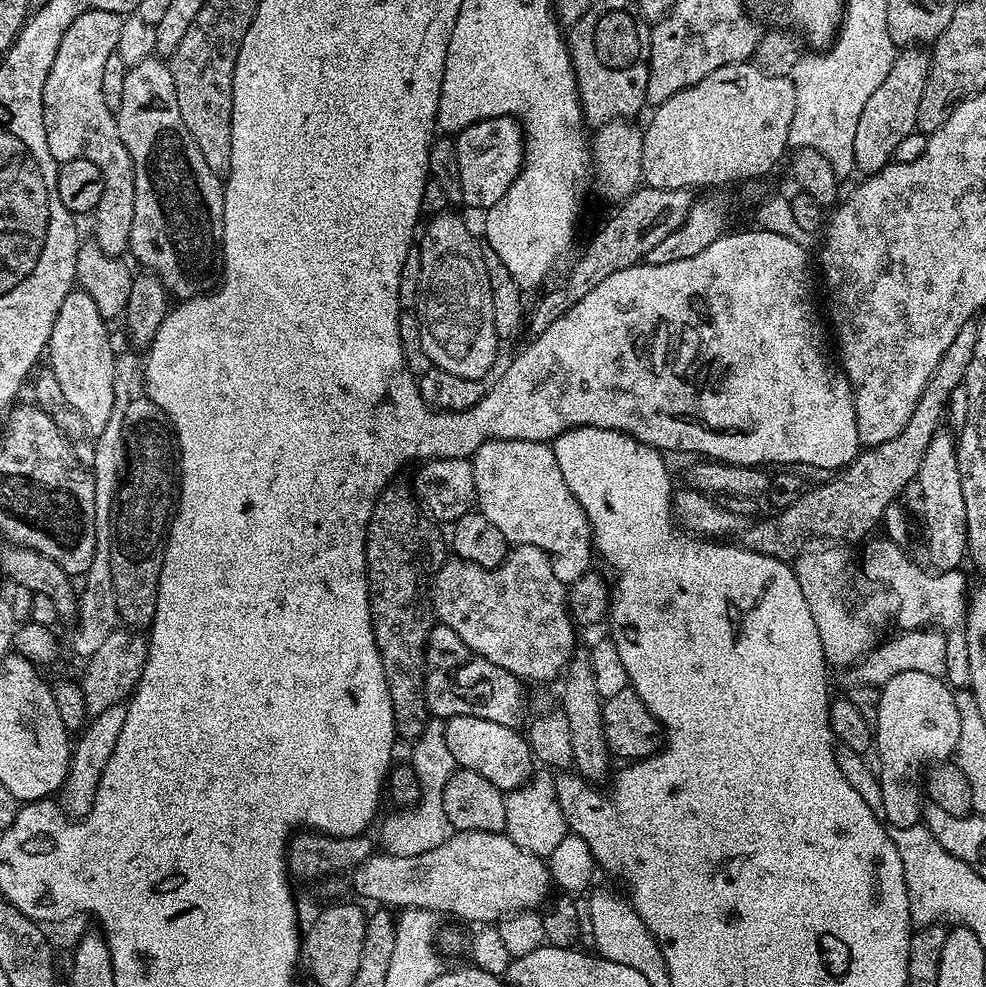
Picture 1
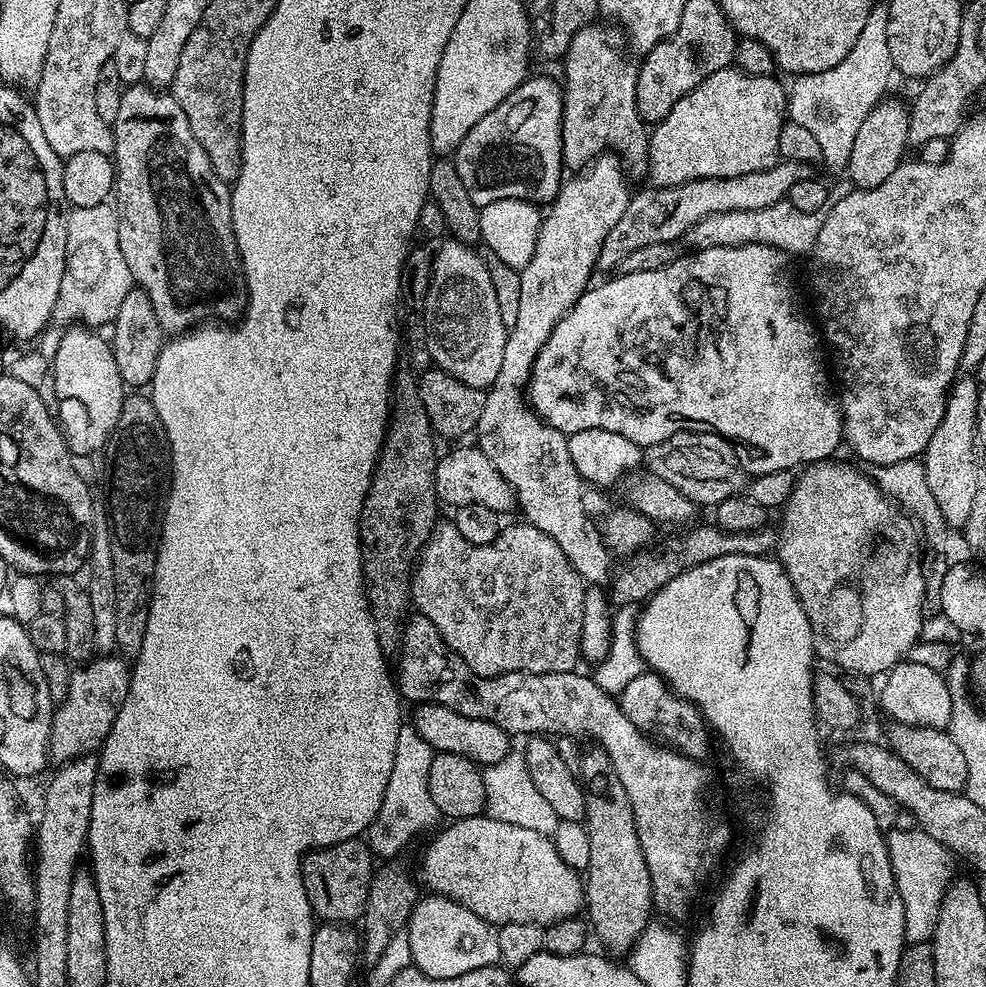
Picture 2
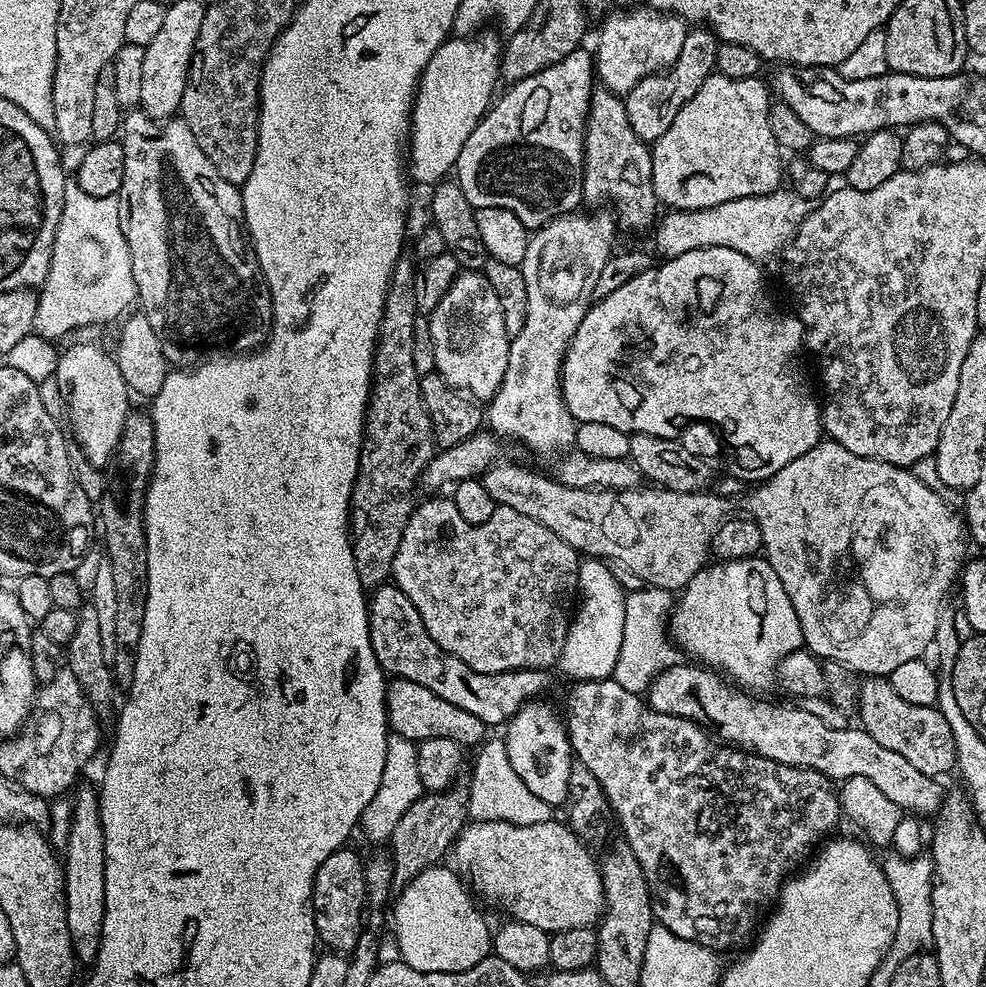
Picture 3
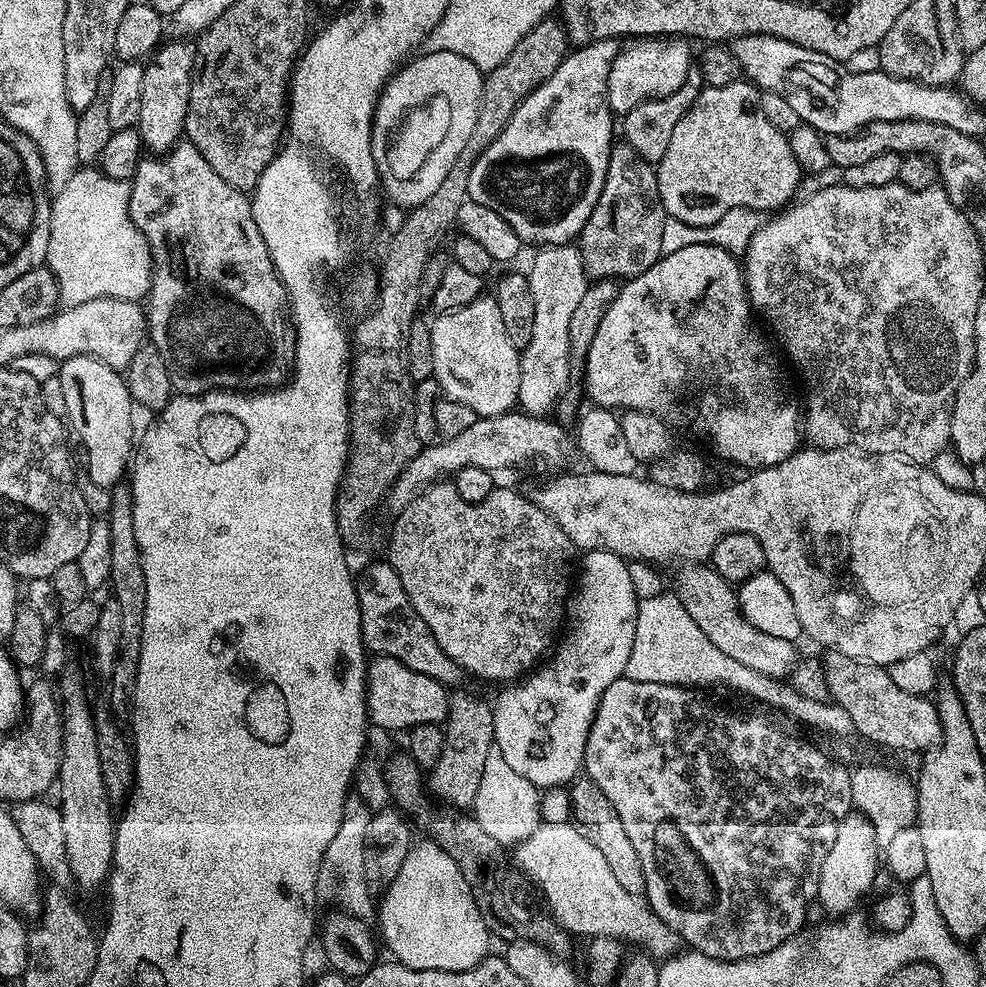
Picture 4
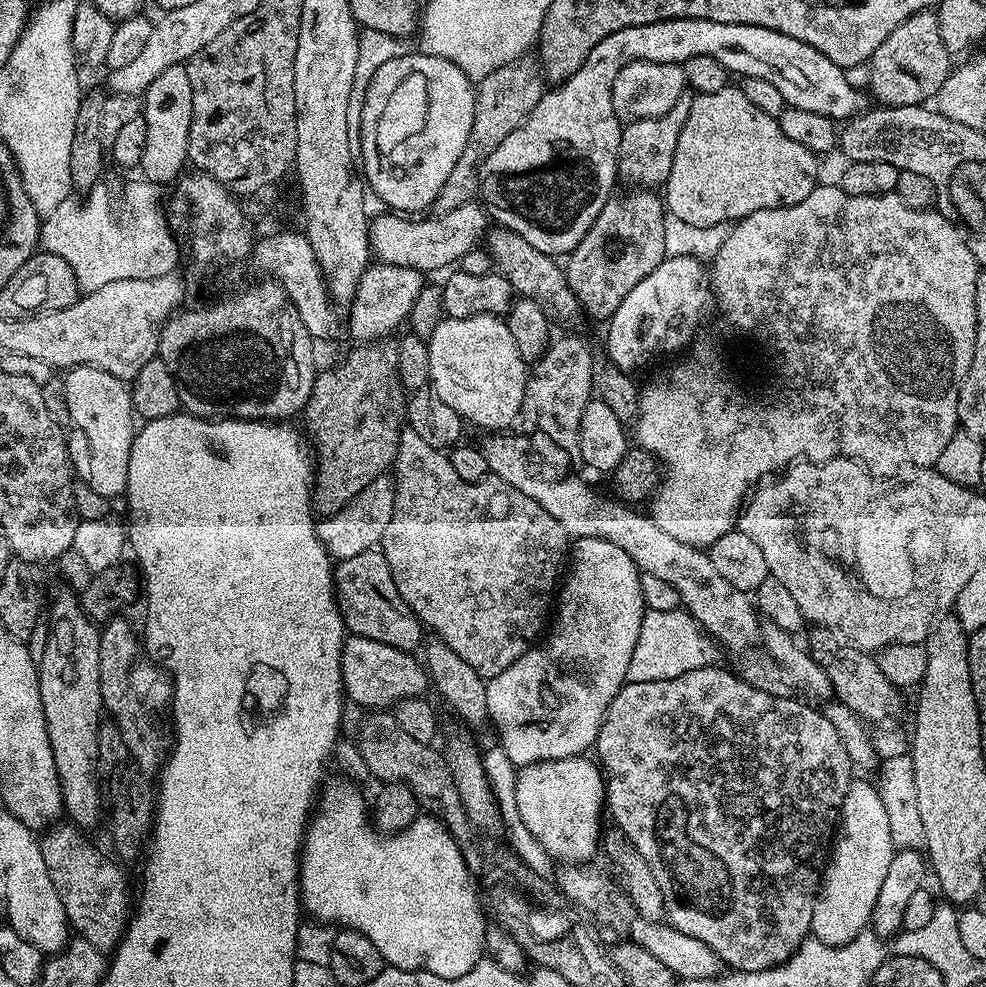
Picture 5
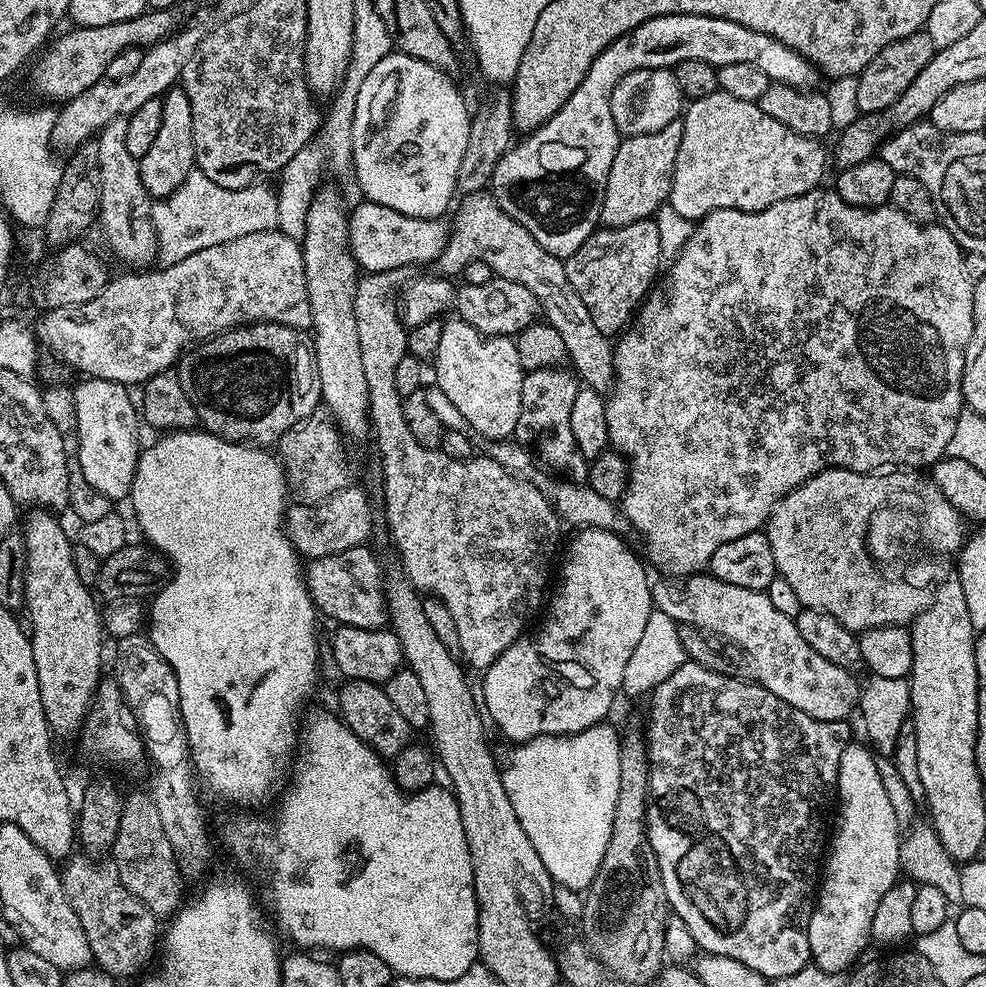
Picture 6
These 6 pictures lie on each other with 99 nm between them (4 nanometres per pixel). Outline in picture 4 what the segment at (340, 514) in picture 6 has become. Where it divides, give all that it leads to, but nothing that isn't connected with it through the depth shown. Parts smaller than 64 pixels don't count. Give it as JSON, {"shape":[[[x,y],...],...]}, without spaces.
{"shape":[[[513,410],[497,416],[481,416],[474,422],[474,426],[462,430],[462,434],[457,434],[455,438],[450,438],[450,442],[421,447],[420,452],[393,482],[392,489],[388,491],[386,497],[386,508],[388,504],[392,514],[399,514],[406,506],[410,506],[410,502],[414,502],[414,498],[422,495],[431,484],[443,481],[445,478],[455,477],[456,472],[466,466],[482,466],[482,470],[493,474],[499,473],[499,468],[512,468],[515,464],[533,464],[540,472],[552,472],[548,474],[560,474],[571,469],[568,467],[578,460],[578,445],[569,433],[567,436],[558,425],[551,424],[550,421],[551,419],[548,418],[530,416],[523,410]]]}

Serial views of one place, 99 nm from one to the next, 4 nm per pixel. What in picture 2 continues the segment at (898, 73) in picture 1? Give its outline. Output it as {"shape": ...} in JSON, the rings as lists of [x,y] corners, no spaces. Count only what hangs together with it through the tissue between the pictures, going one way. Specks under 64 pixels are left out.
{"shape":[[[885,98],[872,107],[862,126],[858,126],[846,169],[846,176],[852,180],[855,189],[882,186],[882,182],[886,182],[886,178],[890,178],[890,174],[894,174],[894,170],[905,163],[904,148],[909,147],[908,109],[909,105],[905,101],[903,104],[900,100]]]}

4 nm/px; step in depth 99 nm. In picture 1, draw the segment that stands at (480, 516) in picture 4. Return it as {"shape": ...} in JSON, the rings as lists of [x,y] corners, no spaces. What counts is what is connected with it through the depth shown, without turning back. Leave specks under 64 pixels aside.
{"shape":[[[517,544],[509,551],[503,564],[490,569],[483,568],[477,564],[472,564],[469,560],[459,558],[445,559],[444,563],[436,569],[434,573],[436,581],[432,584],[432,608],[431,611],[436,611],[435,619],[441,624],[450,626],[450,630],[454,630],[454,634],[458,634],[458,638],[462,642],[466,642],[469,653],[473,657],[481,656],[486,658],[486,662],[494,662],[494,666],[498,666],[502,670],[506,670],[511,676],[520,677],[521,681],[529,682],[528,680],[552,680],[561,675],[567,669],[568,663],[572,660],[576,648],[576,631],[577,625],[569,615],[568,608],[568,588],[554,574],[552,569],[552,557],[548,556],[542,550],[538,550],[538,546],[526,546],[525,544]]]}

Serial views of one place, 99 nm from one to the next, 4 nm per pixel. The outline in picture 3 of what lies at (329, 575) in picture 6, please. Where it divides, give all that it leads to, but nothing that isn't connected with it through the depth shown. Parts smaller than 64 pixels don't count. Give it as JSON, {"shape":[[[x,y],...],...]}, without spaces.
{"shape":[[[385,582],[371,593],[368,601],[368,625],[370,642],[374,646],[374,658],[378,658],[380,667],[389,677],[397,680],[418,682],[426,690],[434,690],[438,698],[446,698],[450,706],[474,714],[485,726],[492,724],[507,725],[523,704],[535,701],[536,696],[548,684],[549,673],[534,668],[524,668],[521,672],[499,672],[486,674],[476,672],[466,662],[454,658],[426,630],[414,602],[406,598],[395,583]]]}

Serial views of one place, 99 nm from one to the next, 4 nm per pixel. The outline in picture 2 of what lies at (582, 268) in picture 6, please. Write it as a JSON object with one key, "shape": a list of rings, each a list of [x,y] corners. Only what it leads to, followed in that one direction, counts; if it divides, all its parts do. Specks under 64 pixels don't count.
{"shape":[[[593,22],[578,30],[562,57],[564,118],[560,129],[564,167],[583,170],[593,158],[607,150],[620,157],[633,177],[644,178],[648,176],[650,132],[640,119],[636,105],[638,68],[628,61],[625,37],[615,27],[607,28],[600,23]]]}

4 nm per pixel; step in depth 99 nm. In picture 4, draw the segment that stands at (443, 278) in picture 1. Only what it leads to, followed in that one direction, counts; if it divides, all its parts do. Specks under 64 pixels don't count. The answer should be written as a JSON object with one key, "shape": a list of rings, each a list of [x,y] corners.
{"shape":[[[481,294],[474,302],[470,302],[466,306],[456,308],[452,312],[441,312],[435,317],[436,321],[431,321],[432,341],[434,342],[434,370],[432,371],[436,383],[442,386],[442,390],[454,402],[462,402],[462,406],[470,406],[470,410],[476,412],[477,417],[481,416],[497,416],[498,414],[506,414],[513,411],[518,404],[518,382],[520,381],[520,353],[521,349],[514,346],[514,342],[510,342],[510,338],[506,335],[506,325],[502,322],[502,314],[498,311],[498,302],[495,295]]]}

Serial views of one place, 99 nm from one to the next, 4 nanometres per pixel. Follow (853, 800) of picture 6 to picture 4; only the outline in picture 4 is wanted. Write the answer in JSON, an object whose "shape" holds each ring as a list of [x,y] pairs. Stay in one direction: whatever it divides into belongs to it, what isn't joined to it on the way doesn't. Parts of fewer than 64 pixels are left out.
{"shape":[[[849,814],[845,820],[838,826],[838,838],[834,842],[833,848],[830,850],[830,854],[826,854],[826,863],[822,865],[822,878],[818,882],[818,904],[821,904],[822,907],[825,908],[826,911],[829,912],[829,917],[832,918],[840,918],[843,912],[848,912],[852,907],[855,906],[856,903],[859,902],[860,899],[863,898],[864,895],[867,894],[868,891],[872,888],[872,883],[876,880],[876,871],[882,868],[882,848],[876,844],[875,840],[875,830],[874,826],[871,825],[871,822],[867,819],[867,817],[861,814]]]}

